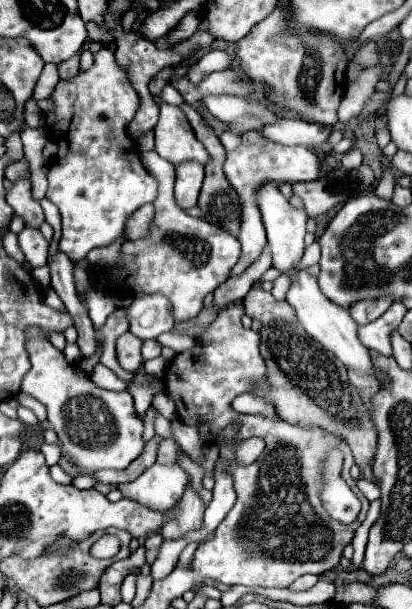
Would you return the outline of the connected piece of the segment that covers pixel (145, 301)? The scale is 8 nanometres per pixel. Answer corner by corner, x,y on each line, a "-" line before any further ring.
137,293
133,303
127,307
131,333
139,339
155,339
175,327
171,303
163,295

